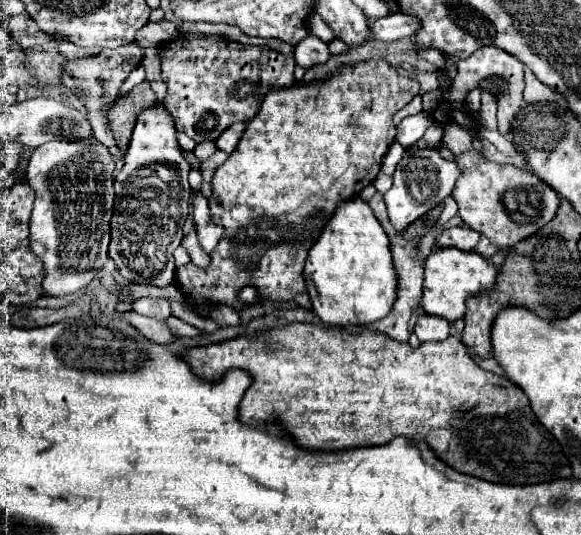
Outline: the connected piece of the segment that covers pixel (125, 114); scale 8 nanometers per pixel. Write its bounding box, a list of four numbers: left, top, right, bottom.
[109,80,155,150]

